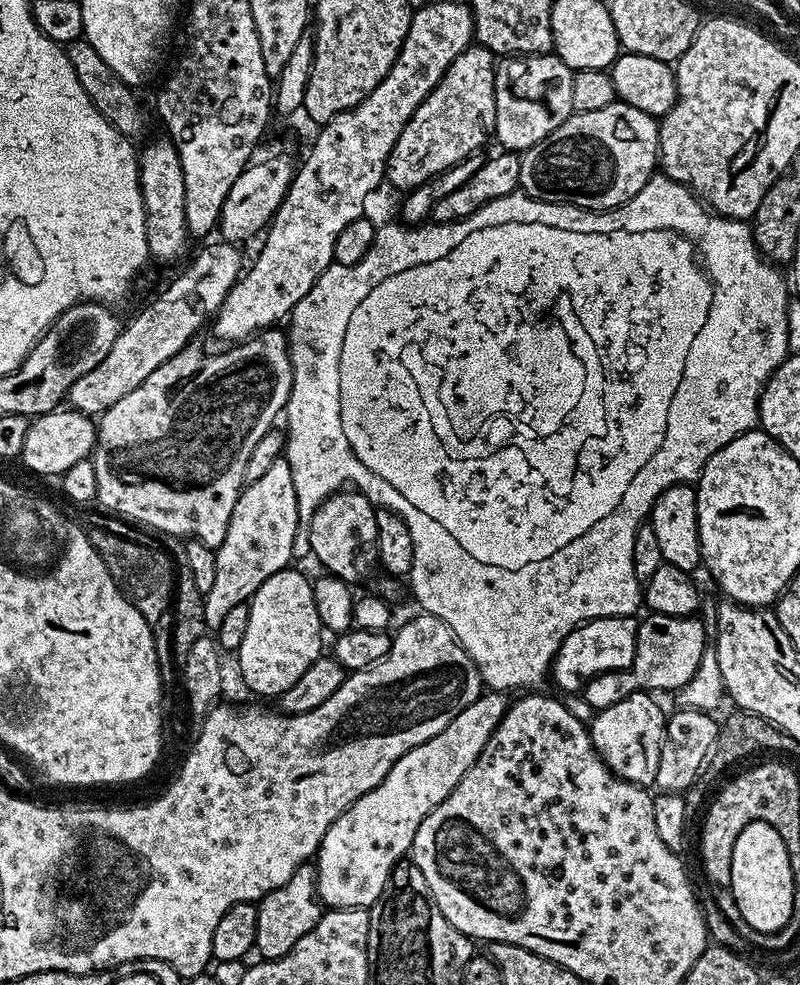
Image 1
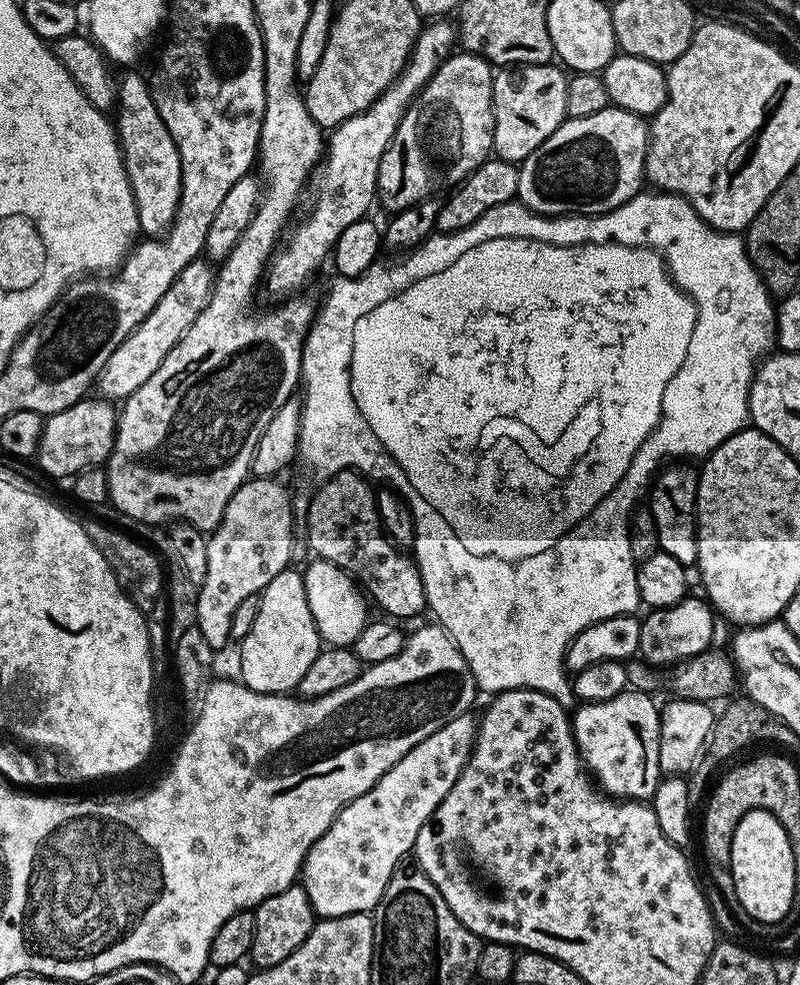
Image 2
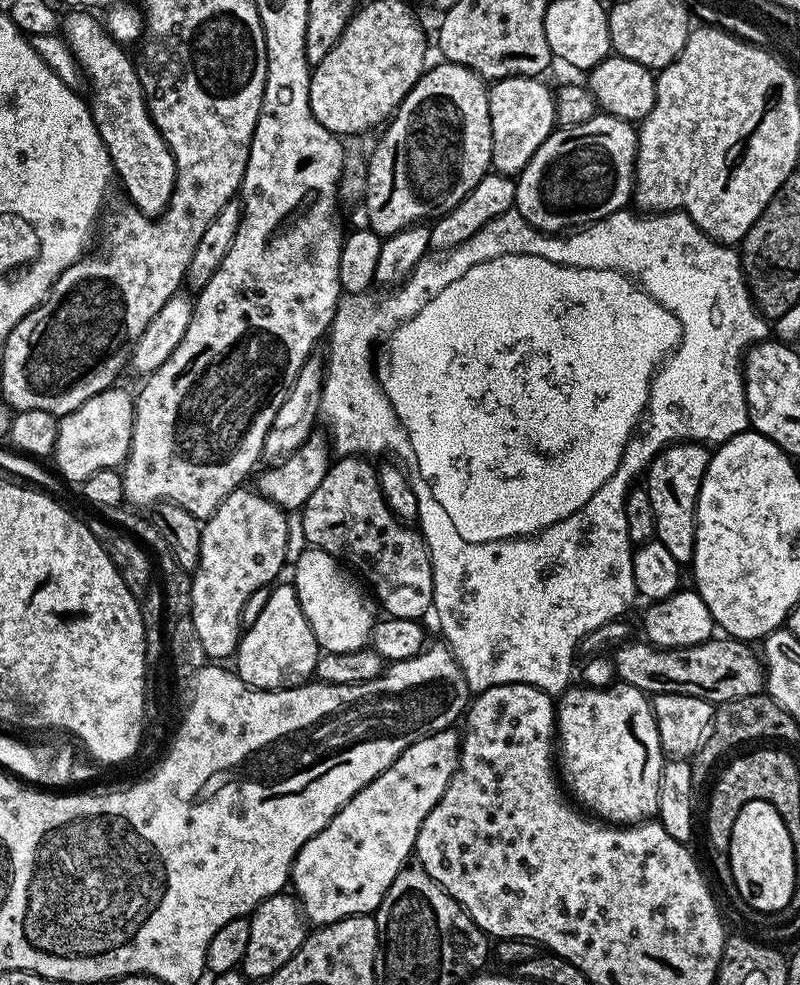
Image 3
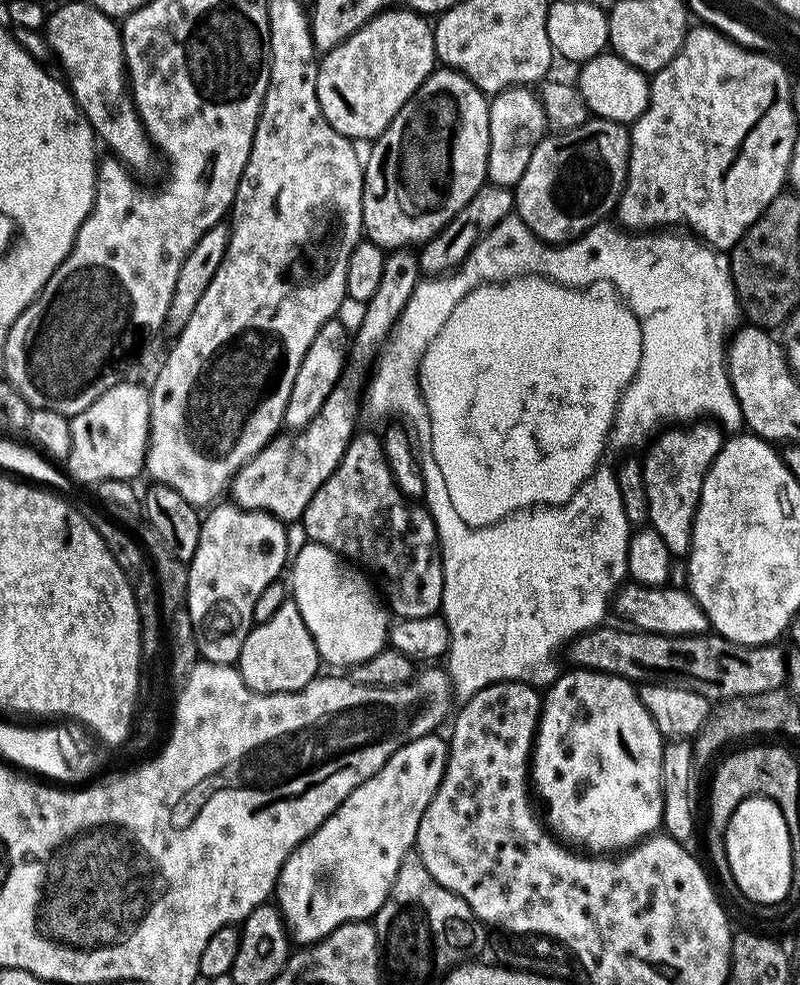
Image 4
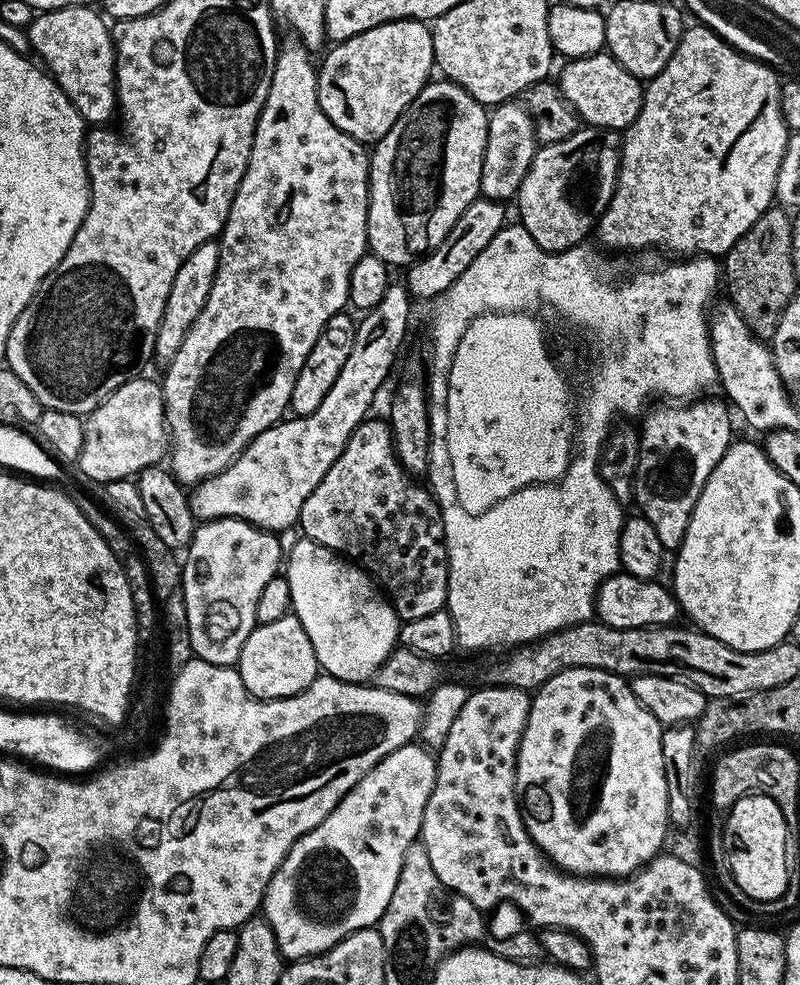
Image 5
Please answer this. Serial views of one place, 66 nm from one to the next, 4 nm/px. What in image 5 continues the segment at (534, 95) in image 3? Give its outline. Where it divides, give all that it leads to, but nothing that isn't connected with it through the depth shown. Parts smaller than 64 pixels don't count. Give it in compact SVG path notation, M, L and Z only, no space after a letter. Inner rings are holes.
M509 102L498 104L491 109L488 118L488 137L486 138L486 154L482 158L482 178L480 179L480 196L485 200L508 202L515 197L522 186L522 178L526 178L526 170L530 170L530 162L536 156L538 141L534 134L534 126L530 114L523 103Z

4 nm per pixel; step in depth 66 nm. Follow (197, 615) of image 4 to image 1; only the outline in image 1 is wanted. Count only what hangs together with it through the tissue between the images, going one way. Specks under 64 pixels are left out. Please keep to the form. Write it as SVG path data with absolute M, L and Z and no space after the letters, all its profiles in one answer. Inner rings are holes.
M287 459L275 460L258 482L243 485L226 526L226 538L214 549L214 586L204 593L204 613L209 629L216 629L233 606L251 601L258 586L262 586L270 574L278 574L293 563L294 534L300 520L294 474L290 474Z

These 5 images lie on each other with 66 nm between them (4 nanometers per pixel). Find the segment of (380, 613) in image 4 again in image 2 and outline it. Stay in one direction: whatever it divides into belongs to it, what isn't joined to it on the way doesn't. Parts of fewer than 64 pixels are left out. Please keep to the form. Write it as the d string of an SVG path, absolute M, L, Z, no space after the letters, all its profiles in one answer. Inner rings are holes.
M319 558L313 561L308 569L303 569L302 575L306 586L306 602L310 602L310 614L314 614L320 639L328 646L355 645L358 634L362 634L365 624L370 620L369 601L358 587L357 581L343 572L337 564Z

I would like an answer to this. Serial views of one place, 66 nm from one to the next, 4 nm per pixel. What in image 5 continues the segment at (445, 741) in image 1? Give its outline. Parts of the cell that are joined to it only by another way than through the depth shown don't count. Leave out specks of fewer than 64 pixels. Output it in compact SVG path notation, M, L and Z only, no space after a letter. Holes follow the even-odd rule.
M406 743L398 750L394 750L386 758L379 760L379 762L340 799L338 806L334 806L334 810L330 810L330 814L326 814L326 818L322 818L322 822L318 822L318 826L314 826L314 830L302 834L302 838L298 838L294 842L294 846L290 846L286 858L282 858L278 870L274 874L274 878L270 878L270 882L266 886L266 890L264 891L264 903L262 905L264 921L274 930L274 938L278 942L278 950L285 961L304 960L307 956L317 956L333 948L342 938L346 938L350 934L354 934L363 928L379 925L386 906L390 906L390 894L394 894L394 886L398 886L398 874L402 870L404 852L410 845L417 843L420 835L420 827L422 826L422 814L426 810L426 802L430 798L430 790L434 790L435 777L436 756L433 755L423 743Z

